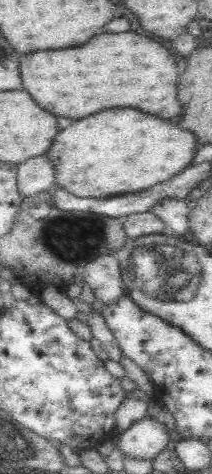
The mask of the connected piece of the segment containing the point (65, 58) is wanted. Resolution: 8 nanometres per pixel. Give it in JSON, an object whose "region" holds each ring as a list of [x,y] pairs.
{"region":[[[105,32],[77,48],[20,55],[19,68],[23,88],[41,109],[56,117],[85,118],[99,110],[121,106],[159,112],[159,118],[183,114],[183,103],[177,100],[177,62],[165,44],[146,35]]]}

